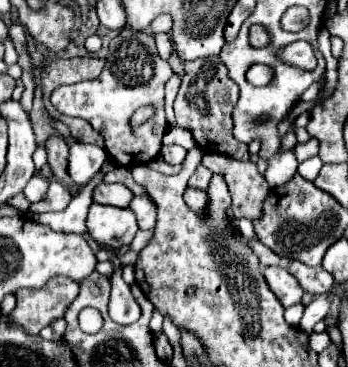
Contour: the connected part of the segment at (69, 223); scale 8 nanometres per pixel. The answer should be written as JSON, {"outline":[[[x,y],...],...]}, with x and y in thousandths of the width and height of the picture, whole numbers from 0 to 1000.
{"outline":[[[284,466],[264,493],[241,510],[241,520],[224,537],[207,537],[201,559],[172,580],[86,580],[86,597],[138,613],[155,629],[190,629],[190,635],[247,635],[247,580],[264,559],[264,515],[296,493],[299,471]]]}

